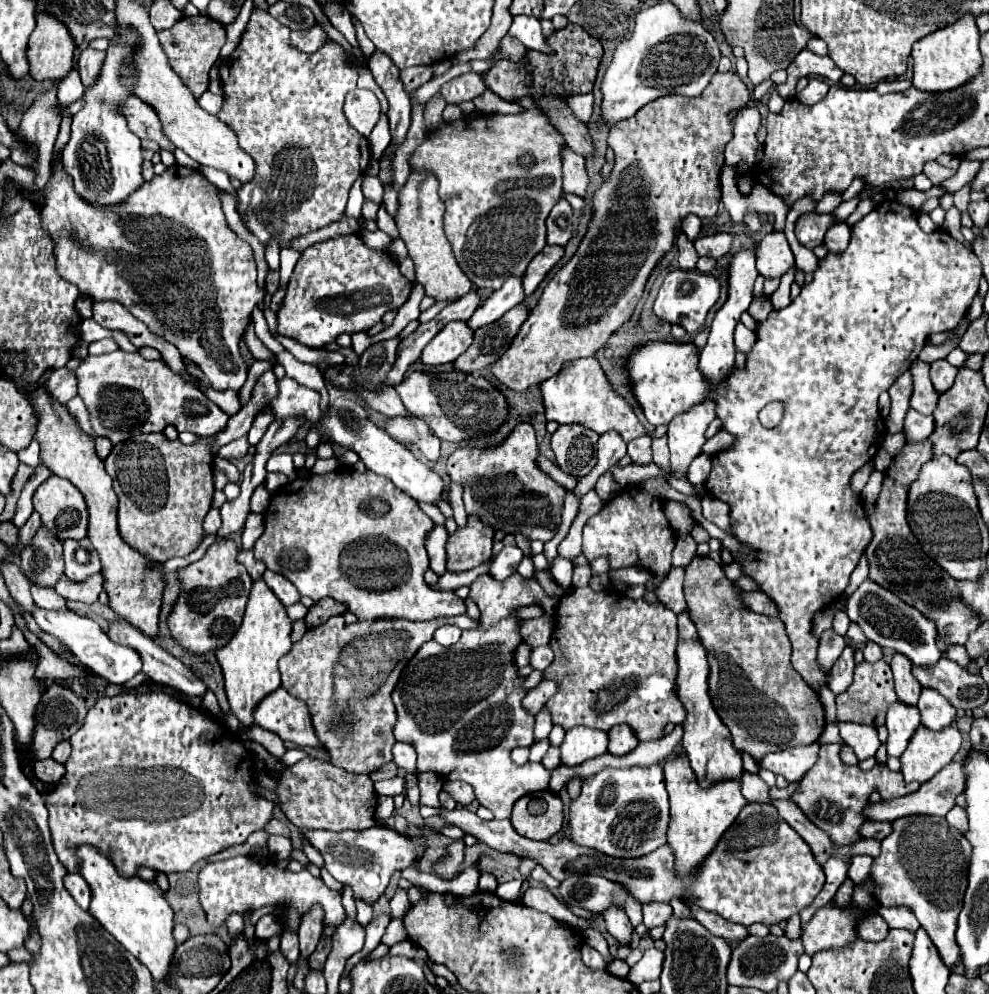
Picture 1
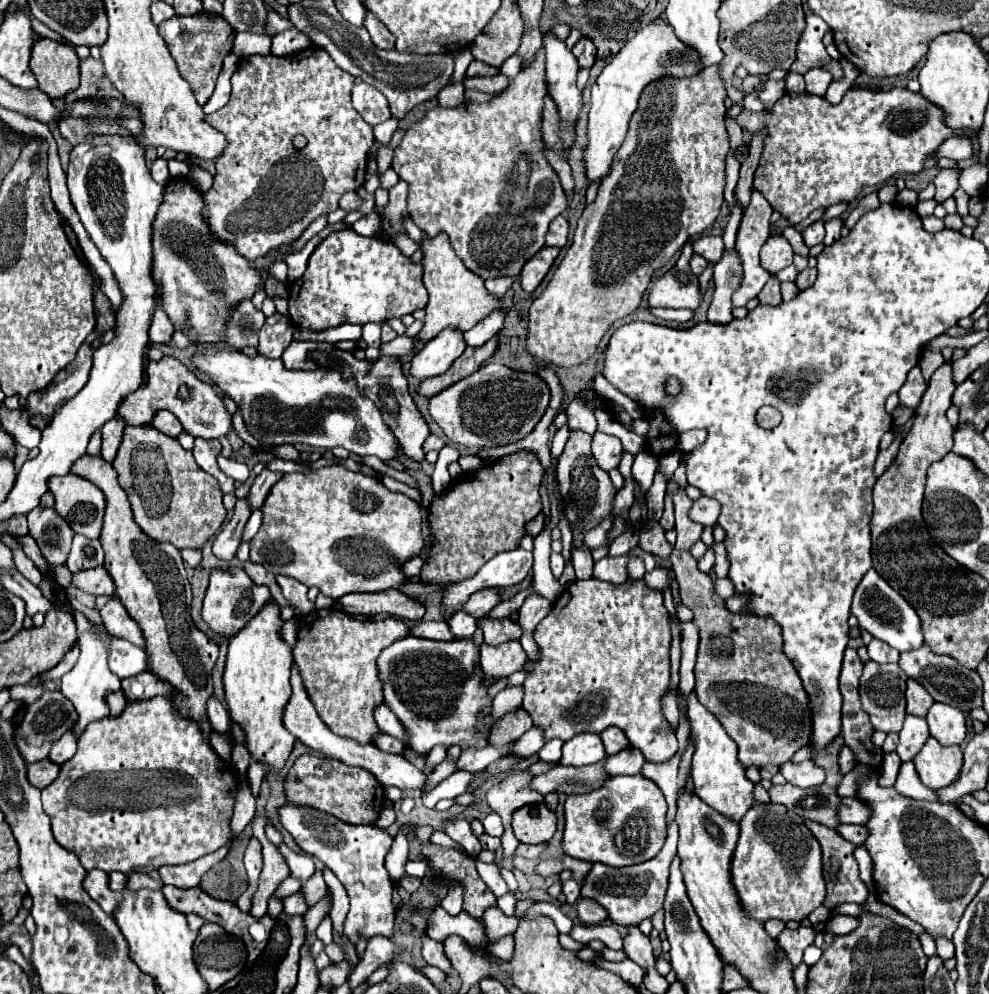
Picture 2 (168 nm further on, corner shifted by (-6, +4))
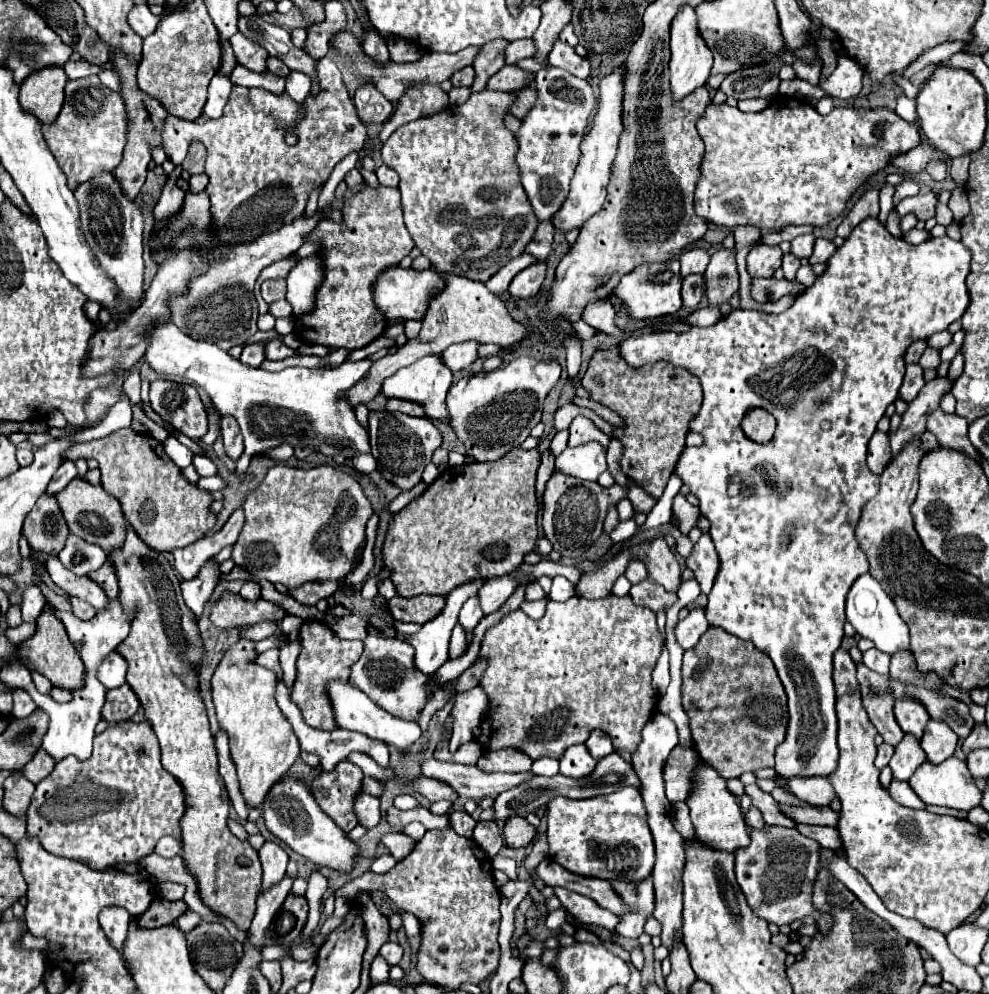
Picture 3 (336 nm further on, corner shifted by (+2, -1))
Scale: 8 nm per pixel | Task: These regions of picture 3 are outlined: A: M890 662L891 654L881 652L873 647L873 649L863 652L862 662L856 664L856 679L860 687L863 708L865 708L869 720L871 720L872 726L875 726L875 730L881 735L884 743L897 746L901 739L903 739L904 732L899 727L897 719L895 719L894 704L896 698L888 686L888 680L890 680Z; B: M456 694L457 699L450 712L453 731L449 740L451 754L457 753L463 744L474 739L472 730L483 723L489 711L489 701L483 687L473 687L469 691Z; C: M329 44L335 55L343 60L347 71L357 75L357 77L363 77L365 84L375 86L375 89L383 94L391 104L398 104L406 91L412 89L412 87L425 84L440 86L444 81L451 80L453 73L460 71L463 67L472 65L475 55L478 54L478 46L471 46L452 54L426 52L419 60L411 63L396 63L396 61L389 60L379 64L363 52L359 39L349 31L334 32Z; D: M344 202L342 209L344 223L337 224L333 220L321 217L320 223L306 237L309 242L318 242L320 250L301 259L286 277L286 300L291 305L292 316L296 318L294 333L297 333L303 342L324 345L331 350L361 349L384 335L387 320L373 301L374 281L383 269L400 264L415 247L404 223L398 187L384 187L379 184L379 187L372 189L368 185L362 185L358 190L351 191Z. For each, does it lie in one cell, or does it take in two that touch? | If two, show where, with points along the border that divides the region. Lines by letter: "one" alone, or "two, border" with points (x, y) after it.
A: two, border (861, 662), (881, 674), (889, 674)
B: one
C: one
D: two, border (317, 254), (322, 256), (325, 273), (315, 296), (314, 310), (296, 318)

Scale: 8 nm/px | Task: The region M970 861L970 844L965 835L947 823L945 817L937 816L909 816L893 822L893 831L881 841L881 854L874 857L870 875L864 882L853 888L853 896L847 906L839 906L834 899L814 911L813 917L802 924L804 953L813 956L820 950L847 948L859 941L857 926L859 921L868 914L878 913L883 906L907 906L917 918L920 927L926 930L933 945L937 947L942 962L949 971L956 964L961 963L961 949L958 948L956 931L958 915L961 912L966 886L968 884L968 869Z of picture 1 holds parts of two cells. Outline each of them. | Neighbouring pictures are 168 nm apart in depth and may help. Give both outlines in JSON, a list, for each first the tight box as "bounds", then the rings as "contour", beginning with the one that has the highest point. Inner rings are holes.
[{"bounds":[870,816,970,971],"contour":[[[909,816],[893,822],[893,831],[881,841],[881,854],[874,857],[870,875],[877,881],[877,896],[880,907],[907,906],[917,918],[920,927],[926,930],[933,945],[937,947],[942,962],[949,971],[961,963],[961,949],[958,948],[956,931],[958,915],[961,912],[966,886],[968,884],[968,869],[970,861],[970,844],[965,835],[947,823],[945,817]]]},{"bounds":[800,875,880,957],"contour":[[[869,875],[864,882],[855,885],[853,896],[851,896],[847,906],[839,906],[832,899],[825,906],[821,906],[817,911],[814,911],[813,917],[805,924],[802,924],[800,940],[803,943],[804,953],[812,957],[813,954],[820,952],[820,950],[847,948],[848,945],[857,943],[860,940],[857,932],[859,921],[868,916],[868,914],[878,913],[878,909],[880,909],[880,902],[877,896],[879,887],[873,876]]]}]

